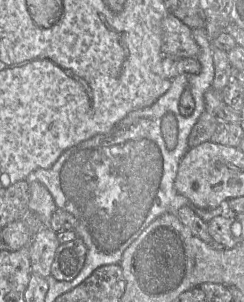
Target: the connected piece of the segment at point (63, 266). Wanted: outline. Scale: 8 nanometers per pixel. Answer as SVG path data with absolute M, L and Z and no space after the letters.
M79 237L59 244L51 265L51 274L59 281L73 280L81 271L86 255L87 247Z

